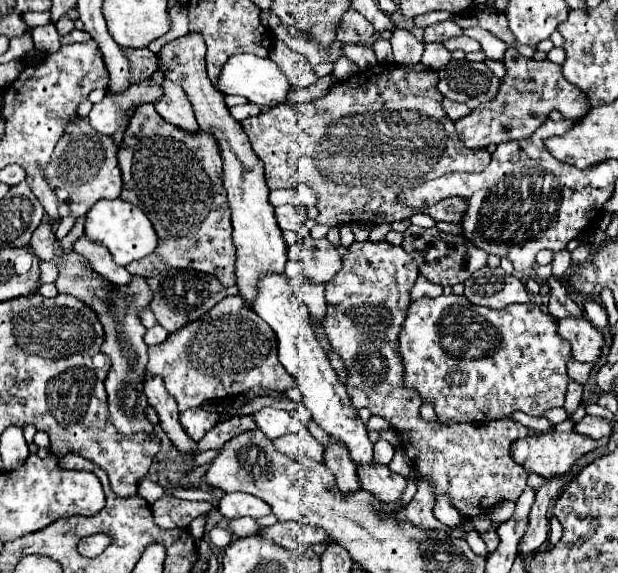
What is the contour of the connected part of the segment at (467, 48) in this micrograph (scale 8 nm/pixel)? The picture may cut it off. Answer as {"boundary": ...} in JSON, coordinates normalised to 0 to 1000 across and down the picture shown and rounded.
{"boundary":[[[741,61],[741,65],[731,65],[731,68],[722,68],[718,72],[718,82],[722,86],[731,86],[731,89],[751,89],[751,92],[764,92],[764,89],[777,89],[777,79],[767,72],[767,68],[761,68],[761,65],[754,65],[754,61]]]}

